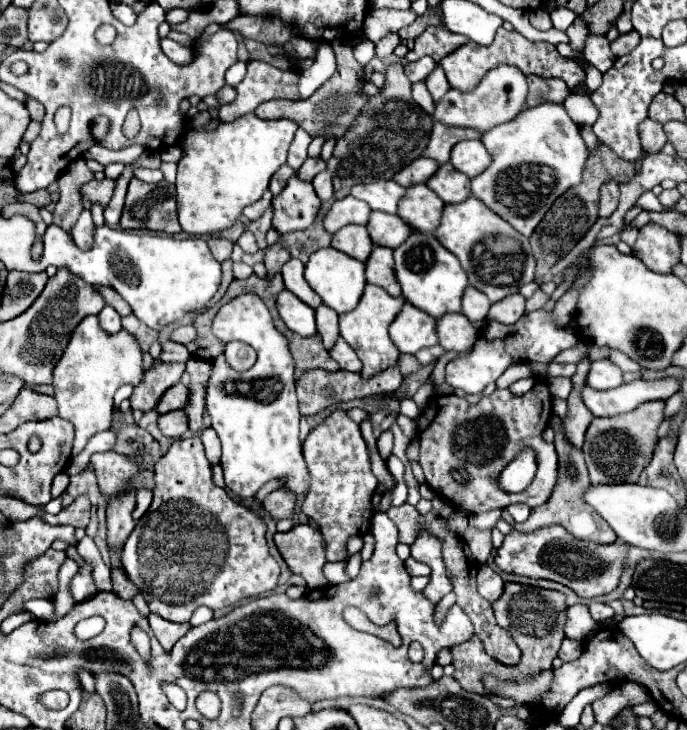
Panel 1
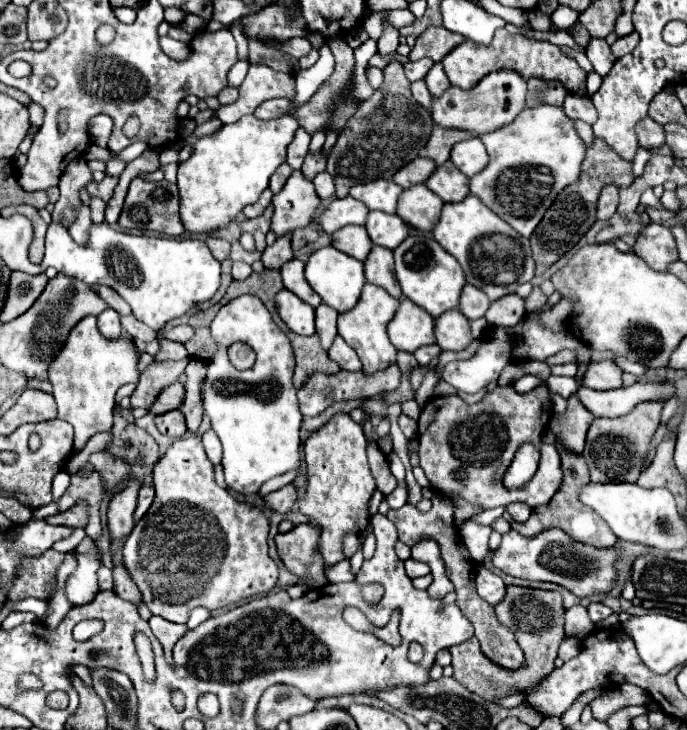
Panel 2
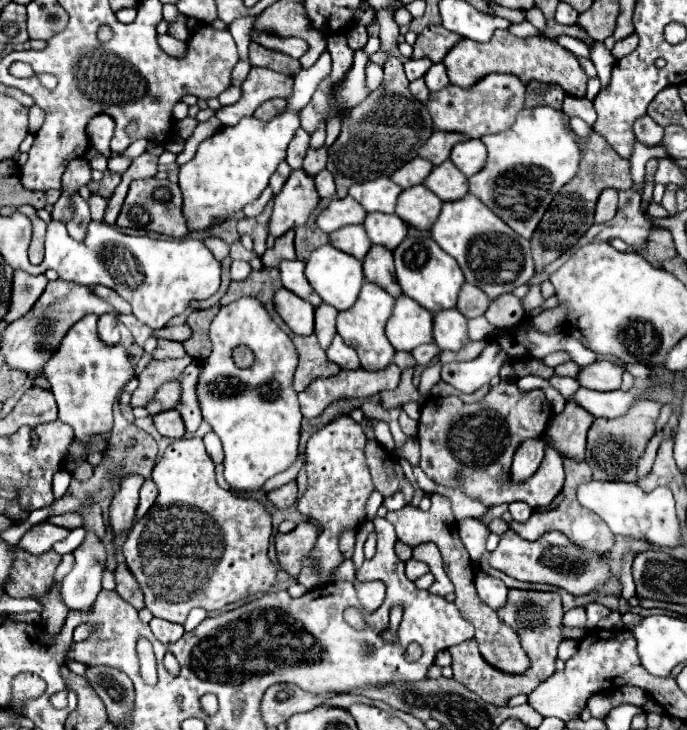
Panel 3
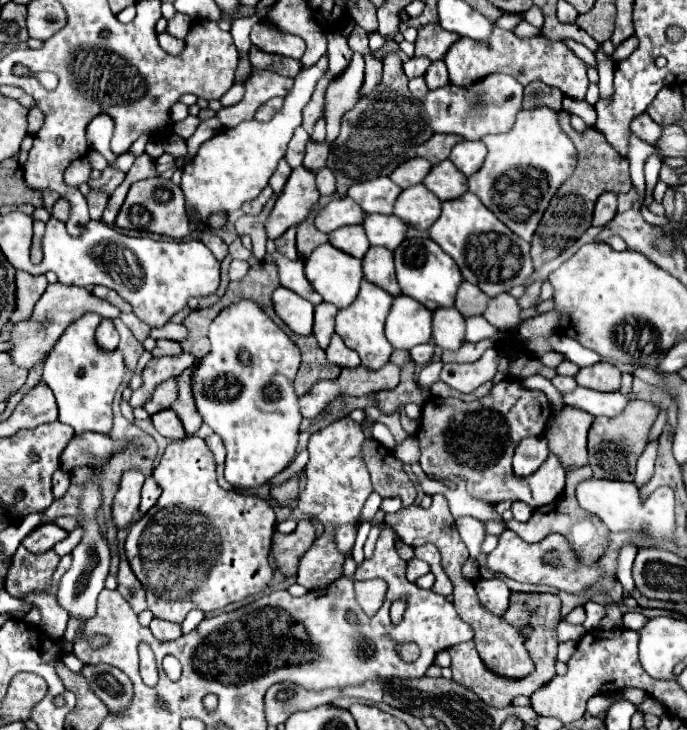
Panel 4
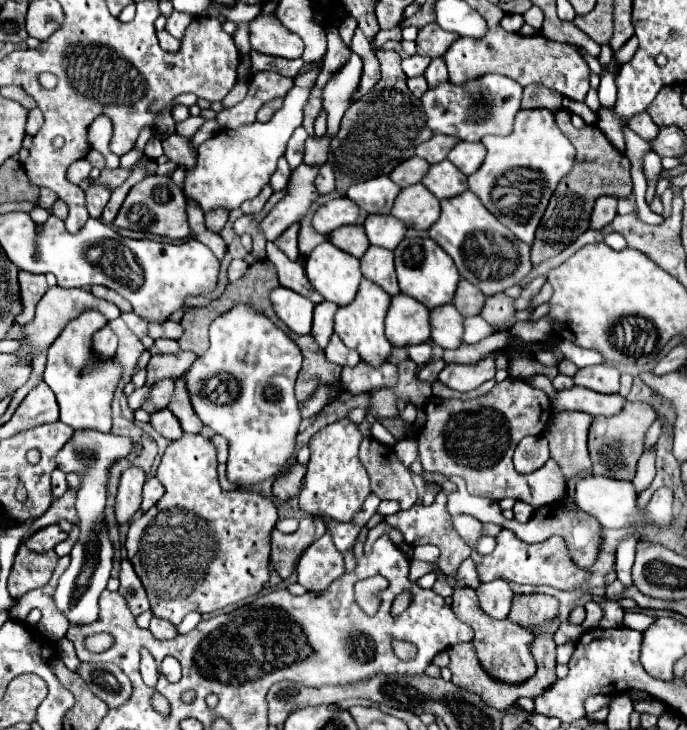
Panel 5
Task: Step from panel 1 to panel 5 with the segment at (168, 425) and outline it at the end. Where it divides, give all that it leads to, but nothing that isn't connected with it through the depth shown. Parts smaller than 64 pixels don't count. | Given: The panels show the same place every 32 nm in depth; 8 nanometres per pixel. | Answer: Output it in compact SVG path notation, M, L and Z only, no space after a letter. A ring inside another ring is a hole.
M168 408L166 410L160 410L160 412L154 412L150 416L150 424L154 426L156 432L160 432L168 440L178 440L184 434L178 418Z

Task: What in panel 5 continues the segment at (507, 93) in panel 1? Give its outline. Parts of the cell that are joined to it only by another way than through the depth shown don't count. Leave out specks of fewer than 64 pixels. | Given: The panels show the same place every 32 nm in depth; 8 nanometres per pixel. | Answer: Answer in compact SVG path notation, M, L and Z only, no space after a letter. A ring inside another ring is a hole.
M486 74L470 80L464 86L444 82L436 88L428 88L422 96L422 106L428 116L428 128L436 134L456 136L460 140L478 142L488 134L508 134L514 126L514 116L520 110L522 86L516 80L502 74Z

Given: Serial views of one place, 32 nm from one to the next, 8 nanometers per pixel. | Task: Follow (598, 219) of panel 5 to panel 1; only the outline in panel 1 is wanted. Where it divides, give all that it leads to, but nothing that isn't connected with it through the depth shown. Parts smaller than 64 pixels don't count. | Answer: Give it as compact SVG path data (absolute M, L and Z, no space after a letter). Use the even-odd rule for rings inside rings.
M608 180L600 188L600 216L610 216L618 206L620 190L616 180Z

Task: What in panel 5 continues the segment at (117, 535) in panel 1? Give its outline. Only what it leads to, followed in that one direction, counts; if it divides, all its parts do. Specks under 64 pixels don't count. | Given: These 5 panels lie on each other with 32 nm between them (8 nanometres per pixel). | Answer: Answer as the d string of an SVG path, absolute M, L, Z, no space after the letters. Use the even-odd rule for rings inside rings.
M128 468L122 474L118 494L116 494L116 506L114 506L114 514L120 526L130 522L138 512L142 502L144 480L146 480L146 474L140 468Z

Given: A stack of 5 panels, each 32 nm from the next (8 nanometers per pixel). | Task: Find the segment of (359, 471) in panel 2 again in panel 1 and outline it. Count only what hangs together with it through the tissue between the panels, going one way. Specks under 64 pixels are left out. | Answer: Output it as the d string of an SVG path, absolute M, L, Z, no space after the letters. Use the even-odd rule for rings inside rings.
M334 410L318 426L310 430L302 444L302 452L312 476L310 490L302 502L302 512L320 528L326 540L326 560L346 560L346 542L352 536L370 532L372 526L372 496L378 478L372 474L370 456L362 440L358 424L344 410Z

